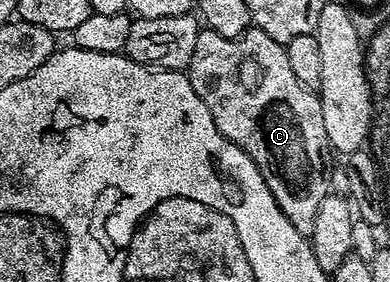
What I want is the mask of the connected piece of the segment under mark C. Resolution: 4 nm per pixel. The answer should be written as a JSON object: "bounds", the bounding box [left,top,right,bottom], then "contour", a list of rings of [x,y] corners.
{"bounds":[188,27,328,235],"contour":[[[257,27],[247,29],[240,37],[216,35],[216,31],[203,28],[196,39],[196,49],[192,51],[192,59],[188,66],[188,76],[192,83],[192,91],[196,91],[196,95],[200,95],[204,107],[208,107],[208,111],[212,115],[218,130],[232,143],[236,143],[236,147],[243,149],[252,159],[252,163],[256,163],[260,175],[264,175],[264,183],[268,183],[268,191],[272,191],[280,211],[284,211],[284,215],[292,223],[292,227],[296,227],[296,231],[300,231],[303,235],[309,235],[312,231],[312,226],[316,223],[316,211],[320,211],[320,203],[324,203],[324,199],[328,196],[328,164],[326,165],[325,159],[322,158],[322,152],[327,152],[328,142],[326,140],[326,132],[324,131],[322,98],[315,90],[304,87],[300,83],[300,79],[296,79],[296,74],[292,72],[292,66],[288,64],[285,44],[272,39],[264,30]]]}

